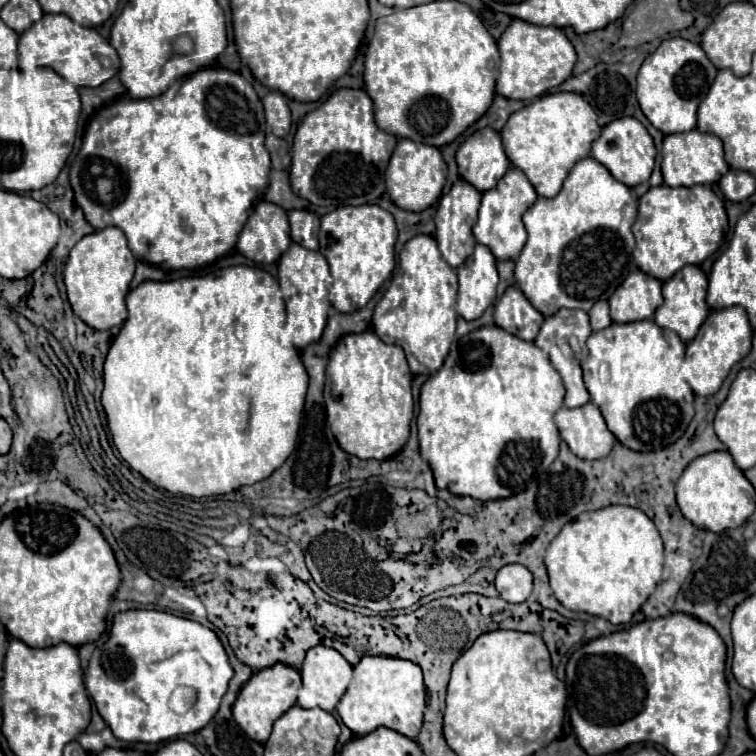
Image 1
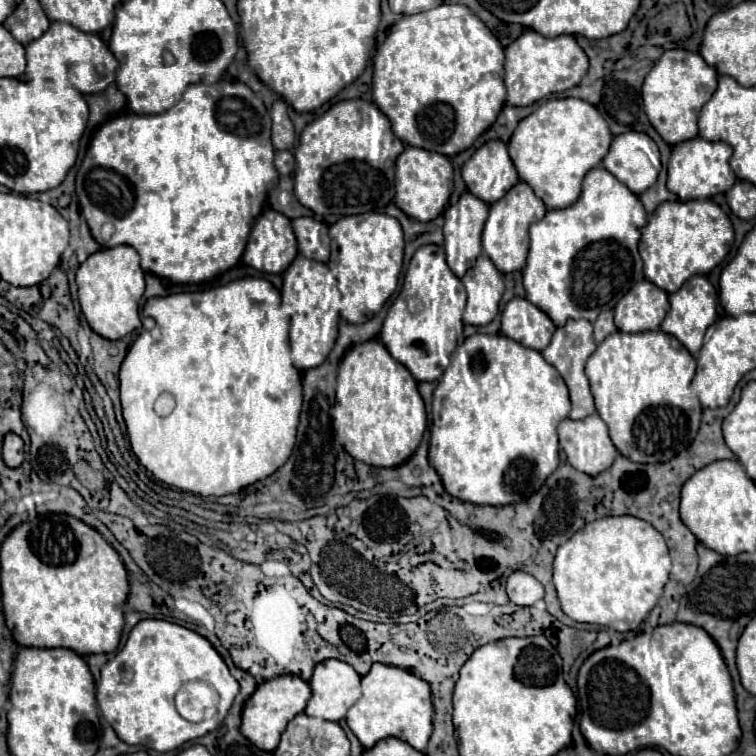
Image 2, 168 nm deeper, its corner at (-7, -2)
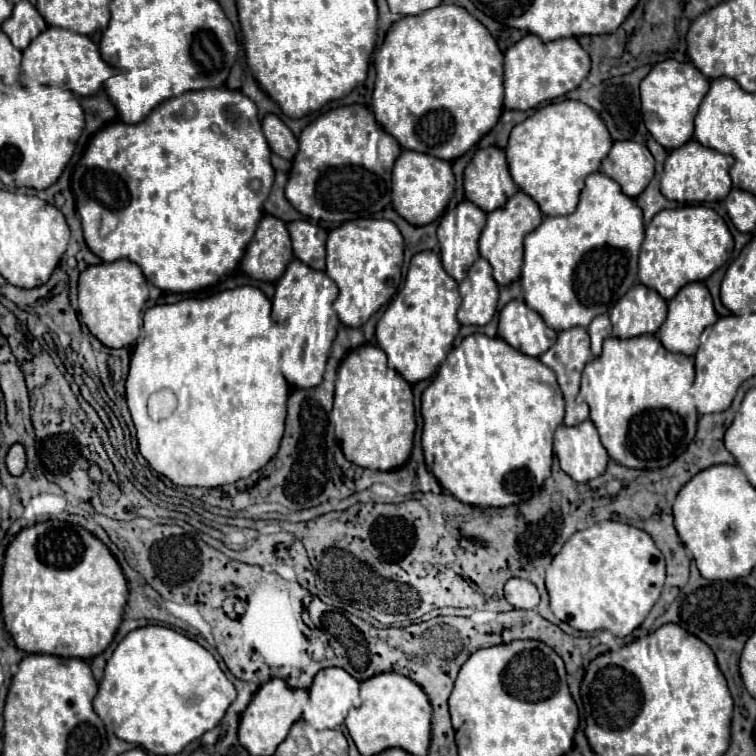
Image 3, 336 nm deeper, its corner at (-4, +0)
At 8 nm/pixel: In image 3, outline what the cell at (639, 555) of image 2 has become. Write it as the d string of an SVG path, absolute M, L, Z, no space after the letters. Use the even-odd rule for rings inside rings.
M601 521L575 533L547 569L551 611L577 631L611 631L617 637L631 635L661 595L665 583L665 559L653 539L631 525Z

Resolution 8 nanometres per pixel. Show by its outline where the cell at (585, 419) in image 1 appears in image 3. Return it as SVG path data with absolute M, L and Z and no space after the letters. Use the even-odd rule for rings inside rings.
M583 421L577 427L559 427L555 431L555 455L561 469L579 483L603 475L609 463L609 455L591 421Z

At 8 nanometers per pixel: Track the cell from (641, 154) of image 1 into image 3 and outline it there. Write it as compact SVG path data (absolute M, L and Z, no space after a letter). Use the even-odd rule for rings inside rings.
M617 141L613 143L607 161L601 165L601 171L619 183L621 191L635 199L649 185L655 169L655 159L643 145L635 141Z

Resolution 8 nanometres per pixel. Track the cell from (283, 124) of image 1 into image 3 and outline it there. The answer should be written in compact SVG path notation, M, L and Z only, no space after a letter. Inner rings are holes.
M267 115L263 119L263 133L265 133L265 137L269 141L269 147L271 147L271 151L275 155L293 161L293 157L295 157L295 153L299 149L297 139L277 115Z

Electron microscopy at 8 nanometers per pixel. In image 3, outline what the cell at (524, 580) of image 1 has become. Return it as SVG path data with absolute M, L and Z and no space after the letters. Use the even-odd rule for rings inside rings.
M509 579L505 583L505 599L515 609L535 609L539 605L539 591L531 585L531 581Z

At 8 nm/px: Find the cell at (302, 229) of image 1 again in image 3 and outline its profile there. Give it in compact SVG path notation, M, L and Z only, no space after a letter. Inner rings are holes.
M303 219L289 223L287 229L293 241L293 255L305 265L311 265L311 269L325 271L327 231Z

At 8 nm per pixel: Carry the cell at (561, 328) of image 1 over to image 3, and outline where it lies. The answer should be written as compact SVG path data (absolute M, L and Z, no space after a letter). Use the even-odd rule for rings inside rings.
M573 327L573 329L561 331L559 337L557 337L557 343L539 357L539 361L543 365L547 365L549 369L553 369L555 375L557 375L557 383L559 383L559 387L563 391L563 397L565 397L565 425L567 427L579 425L585 419L589 419L587 403L579 401L579 383L581 383L583 367L591 359L593 359L593 355L591 355L591 349L589 349L589 335L587 335L587 331L583 327Z

